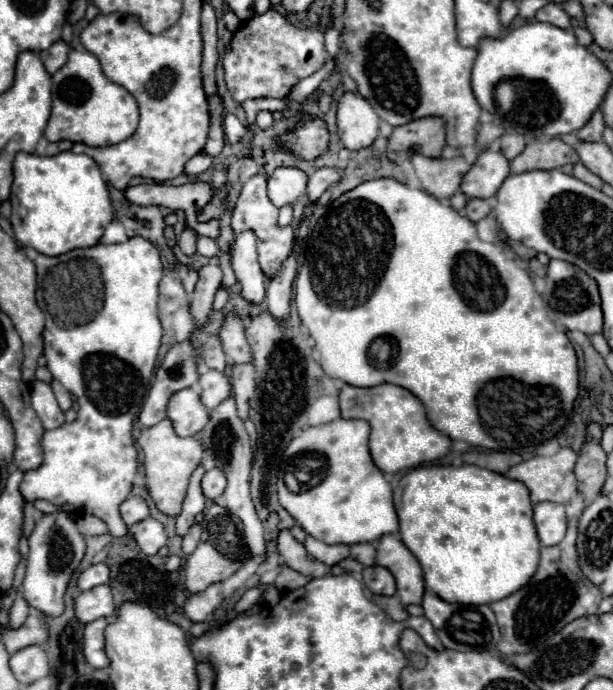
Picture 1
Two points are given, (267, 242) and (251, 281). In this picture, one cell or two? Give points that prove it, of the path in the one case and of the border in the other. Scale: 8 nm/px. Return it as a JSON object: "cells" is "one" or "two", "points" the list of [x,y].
{"cells":"two","points":[[235,235],[244,230],[250,229],[254,231],[257,238],[257,251],[261,271],[264,271],[268,278]]}

